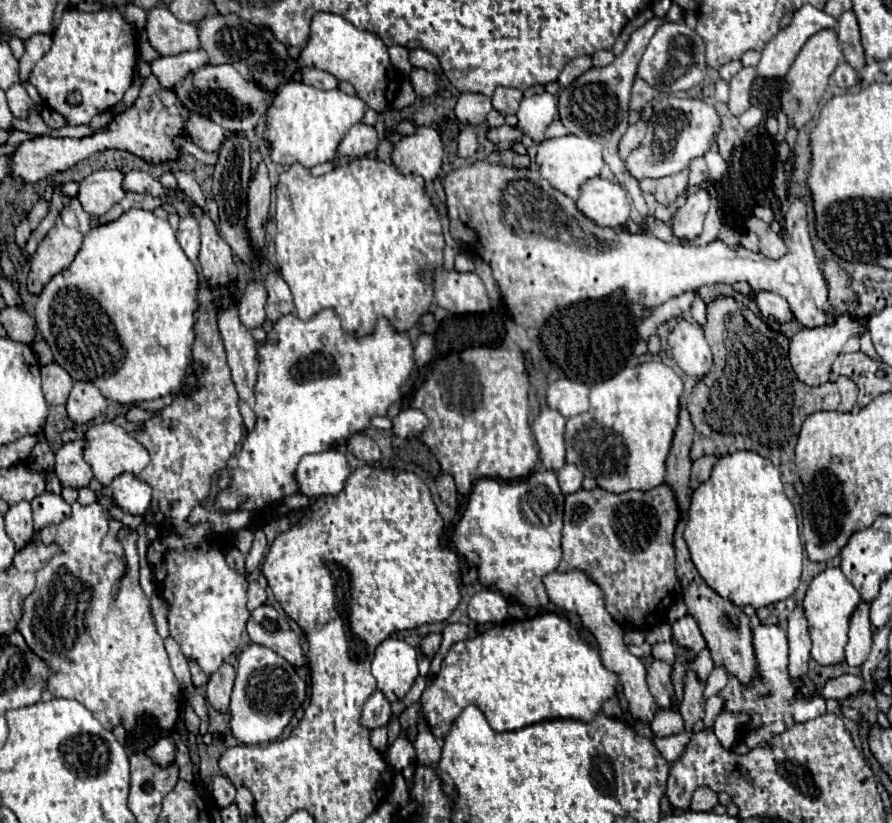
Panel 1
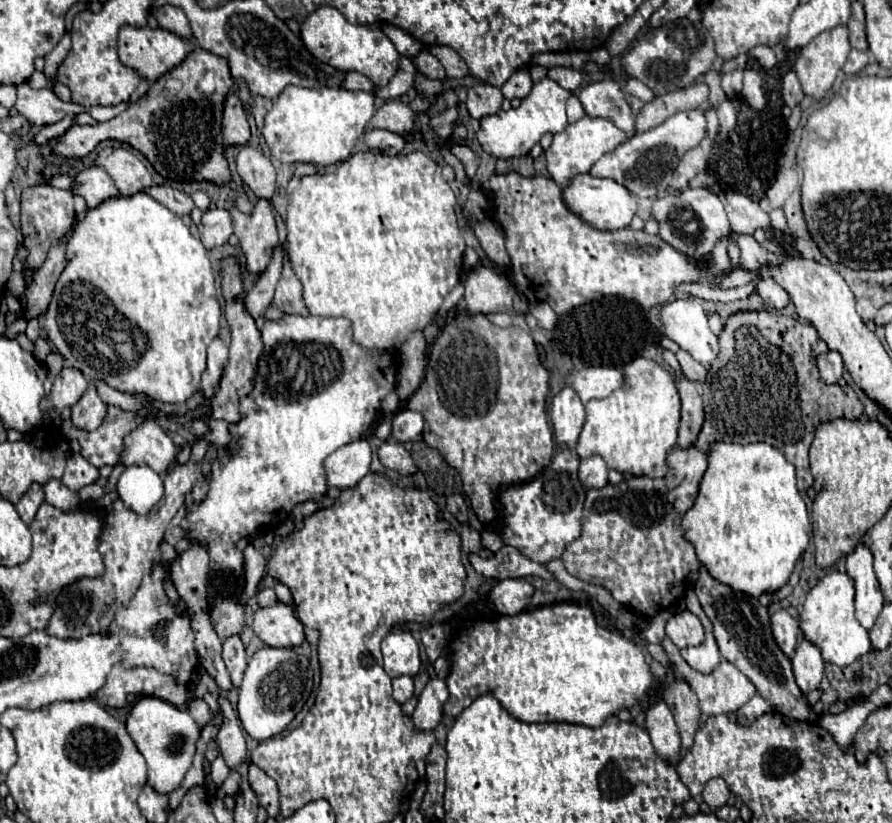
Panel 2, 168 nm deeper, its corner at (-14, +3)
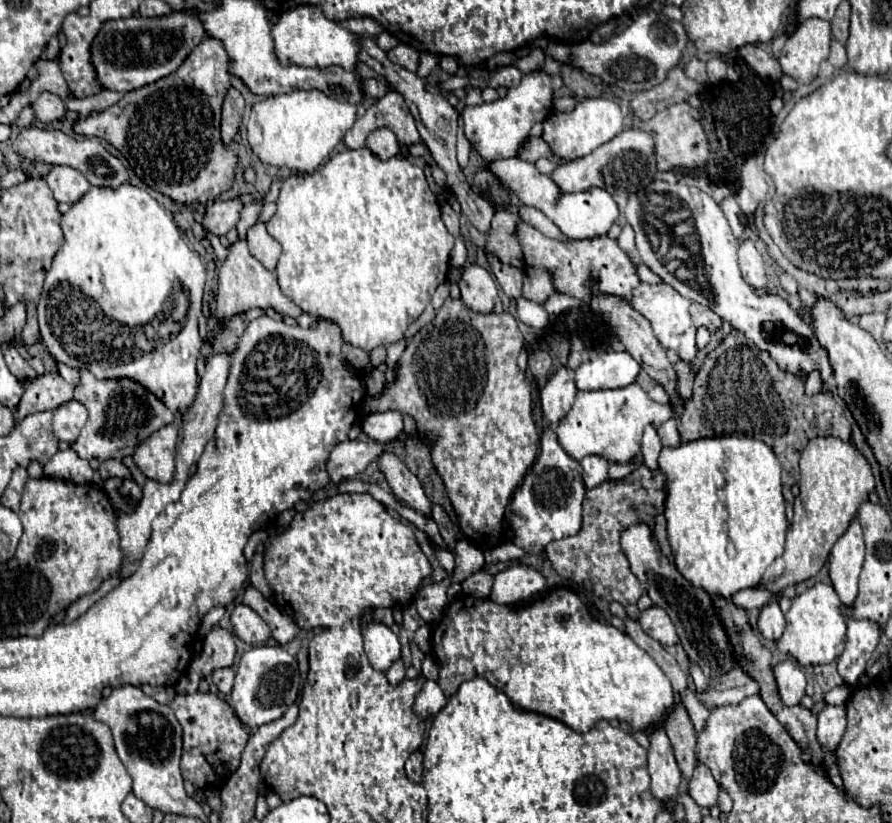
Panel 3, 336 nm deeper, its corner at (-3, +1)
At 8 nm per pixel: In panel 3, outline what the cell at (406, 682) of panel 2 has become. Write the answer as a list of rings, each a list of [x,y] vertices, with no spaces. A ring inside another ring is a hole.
[[[397,659],[397,661],[387,669],[387,679],[389,679],[389,683],[397,685],[403,677],[405,677],[405,665],[403,665],[403,659]]]

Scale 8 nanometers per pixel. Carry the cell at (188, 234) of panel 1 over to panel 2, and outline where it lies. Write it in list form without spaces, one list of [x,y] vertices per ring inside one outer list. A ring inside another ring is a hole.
[[[208,209],[202,215],[202,223],[198,225],[200,241],[206,249],[220,247],[232,235],[232,221],[226,209]]]

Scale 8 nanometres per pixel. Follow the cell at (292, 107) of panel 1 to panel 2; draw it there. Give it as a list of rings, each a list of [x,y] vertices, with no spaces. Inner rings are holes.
[[[288,85],[268,111],[262,135],[270,147],[272,157],[276,157],[278,161],[304,161],[326,167],[330,163],[340,163],[350,157],[356,141],[364,135],[364,129],[374,111],[374,95],[366,91],[346,91],[332,87],[306,89],[298,85]]]

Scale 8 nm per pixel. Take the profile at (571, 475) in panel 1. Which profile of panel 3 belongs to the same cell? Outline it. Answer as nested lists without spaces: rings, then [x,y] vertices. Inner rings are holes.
[[[589,455],[581,461],[583,465],[583,481],[587,489],[593,489],[597,485],[601,485],[605,479],[609,479],[607,469],[609,469],[609,461],[603,459],[601,455]]]

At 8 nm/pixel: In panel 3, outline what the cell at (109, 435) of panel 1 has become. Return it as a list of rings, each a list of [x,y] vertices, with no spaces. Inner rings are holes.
[[[165,425],[137,447],[133,459],[145,477],[157,483],[171,483],[175,475],[175,445],[177,427]]]

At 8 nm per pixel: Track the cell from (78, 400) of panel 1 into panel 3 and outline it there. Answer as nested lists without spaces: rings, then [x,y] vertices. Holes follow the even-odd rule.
[[[69,401],[63,403],[53,411],[53,433],[59,441],[65,443],[75,443],[79,437],[79,431],[83,429],[87,421],[87,409],[79,401]]]

